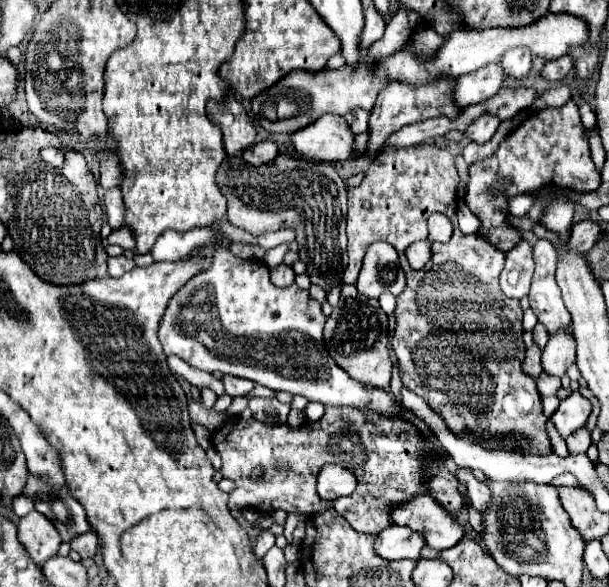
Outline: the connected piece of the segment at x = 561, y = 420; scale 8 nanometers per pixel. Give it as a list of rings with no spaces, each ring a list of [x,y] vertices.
[[[574,392],[572,396],[568,396],[566,400],[560,402],[560,408],[556,410],[556,414],[550,420],[556,424],[562,438],[568,438],[572,432],[576,432],[578,428],[582,428],[586,424],[590,412],[592,412],[590,400],[580,396],[578,392]]]

